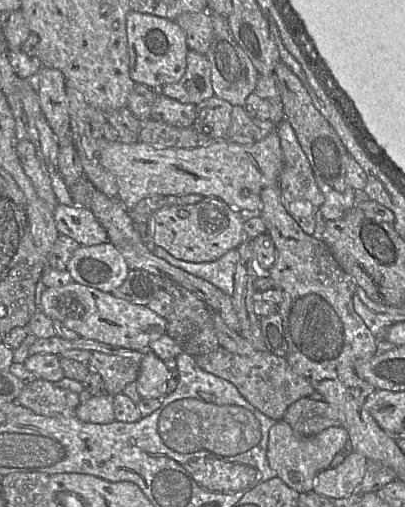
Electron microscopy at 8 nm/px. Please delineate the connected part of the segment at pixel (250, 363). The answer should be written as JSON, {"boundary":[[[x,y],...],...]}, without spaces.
{"boundary":[[[218,347],[208,354],[195,357],[195,360],[202,370],[235,385],[252,406],[276,421],[282,420],[288,407],[300,398],[324,400],[305,377],[292,370],[285,357],[276,356],[269,351],[239,355]]]}

